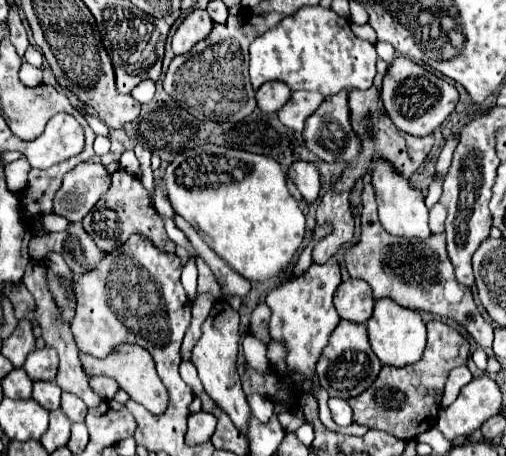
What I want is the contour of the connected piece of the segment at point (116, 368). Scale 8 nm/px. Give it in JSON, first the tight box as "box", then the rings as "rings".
{"box":[80,344,168,416],"rings":[[[126,344],[126,346],[120,346],[114,354],[110,354],[104,360],[96,360],[92,356],[80,356],[80,358],[82,358],[84,370],[88,372],[88,376],[110,376],[110,378],[114,378],[120,384],[120,388],[124,388],[130,394],[132,400],[146,406],[152,414],[160,416],[168,408],[168,390],[164,390],[164,384],[156,374],[154,360],[144,348]]]}

